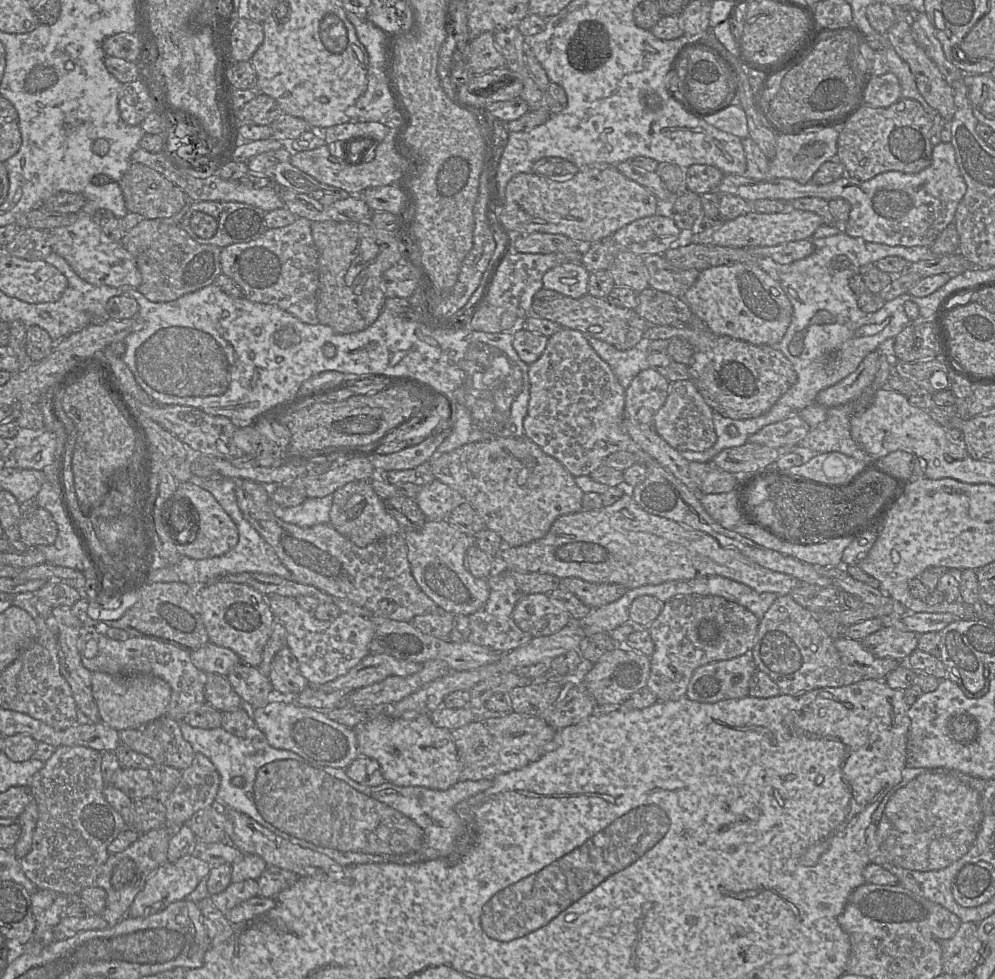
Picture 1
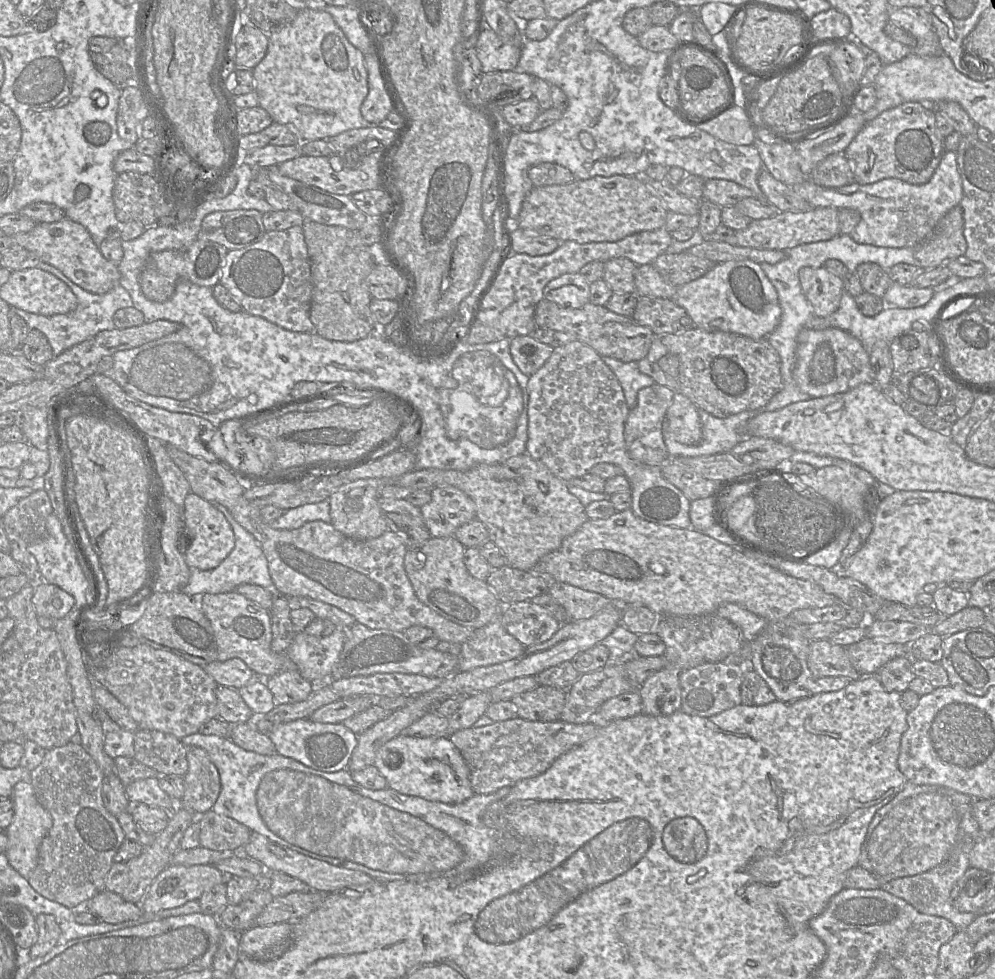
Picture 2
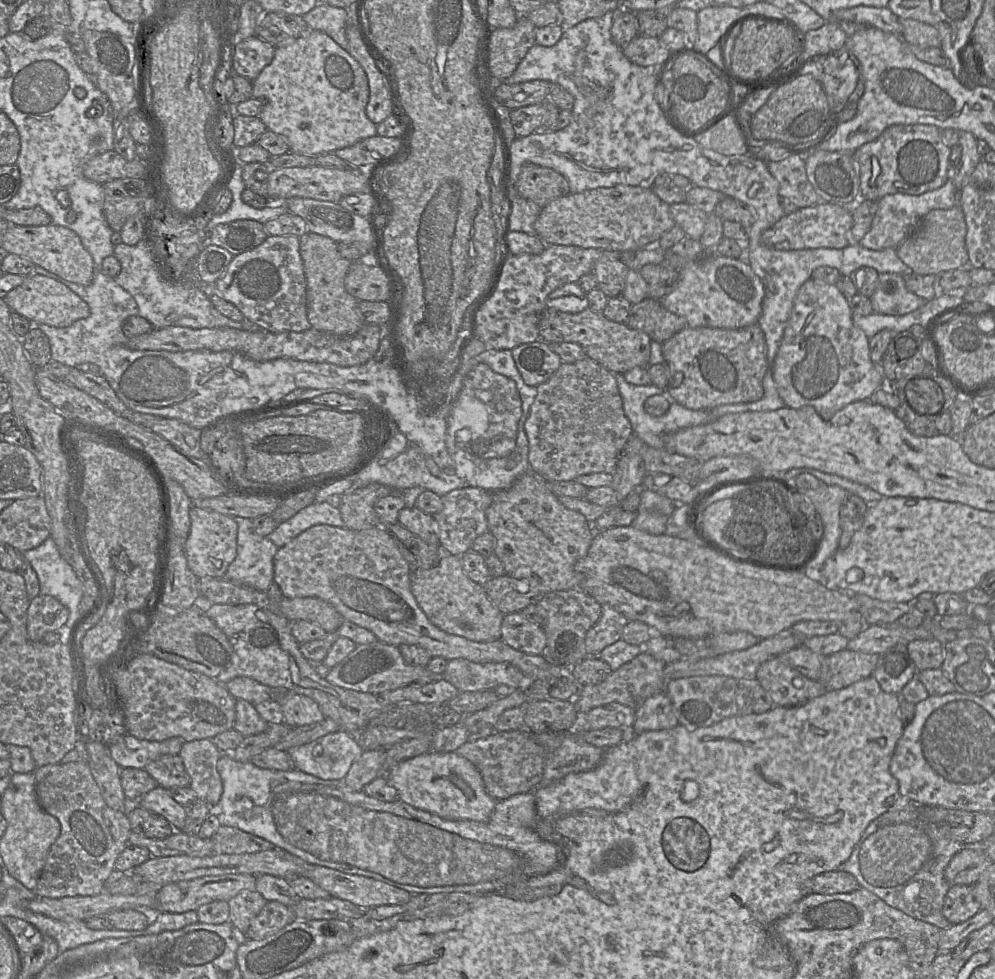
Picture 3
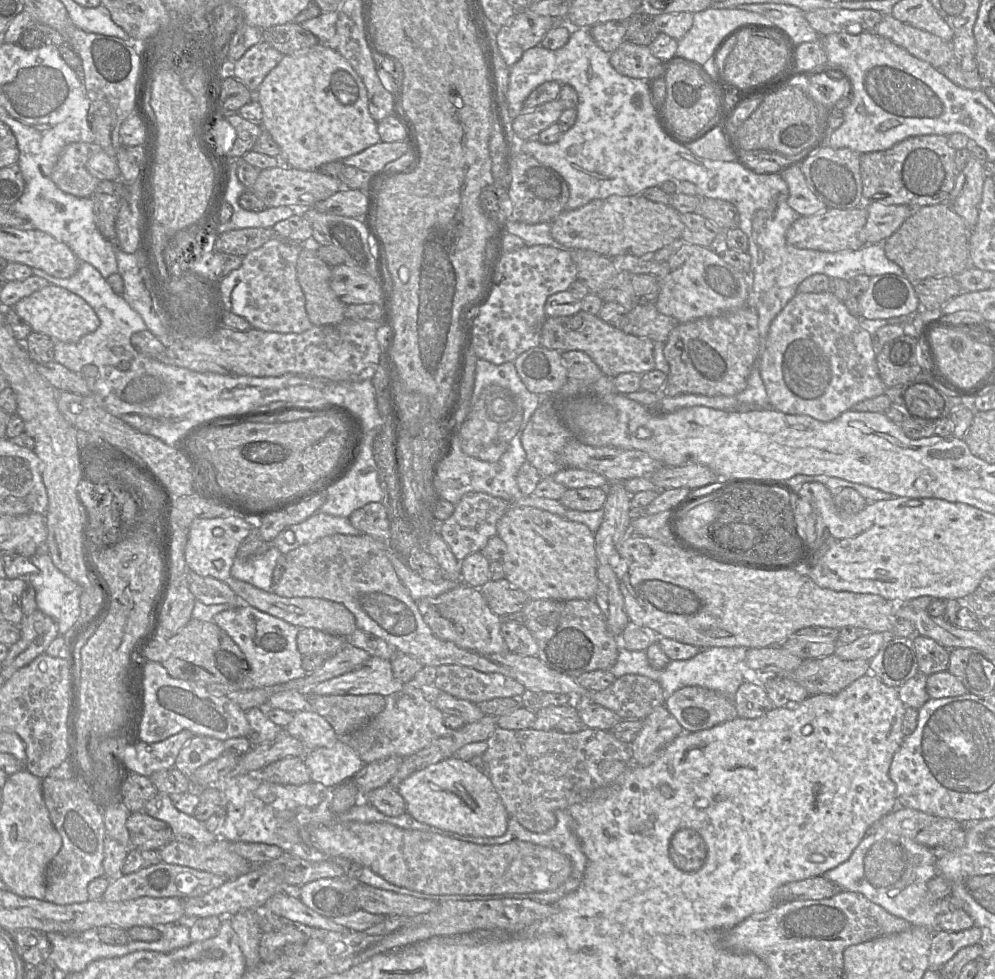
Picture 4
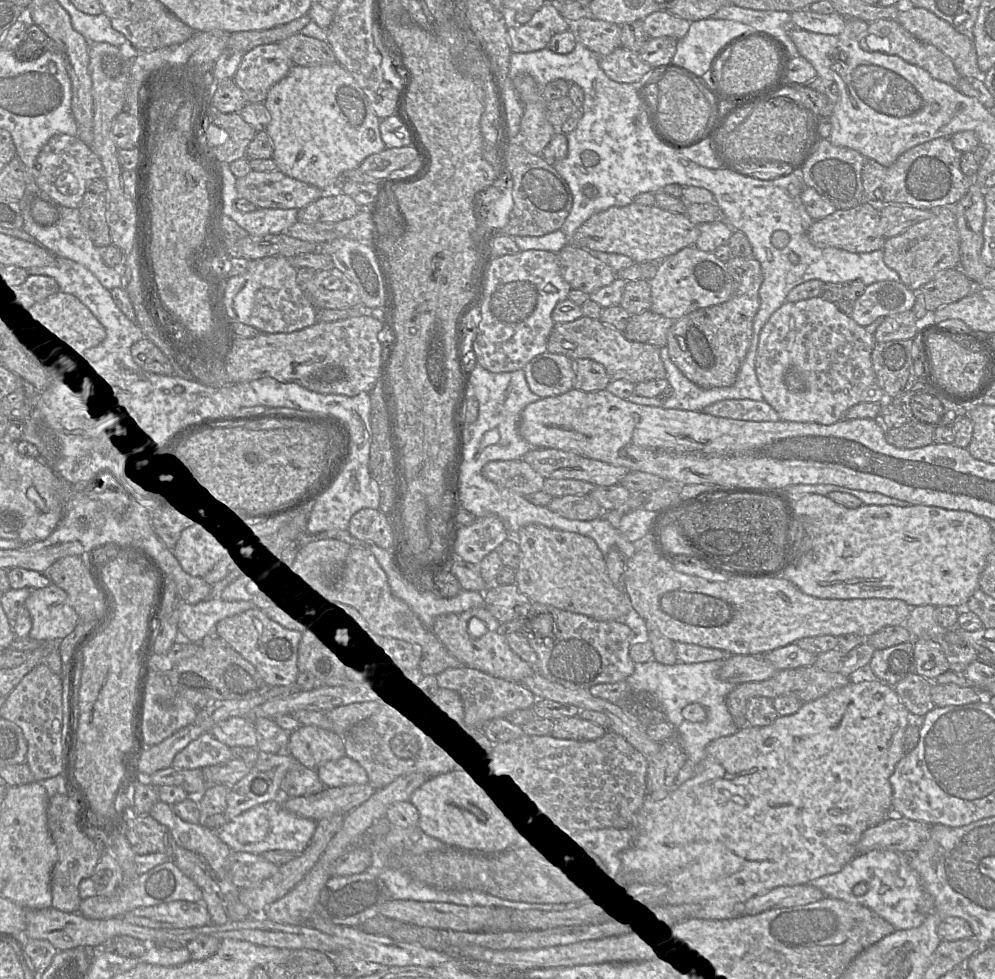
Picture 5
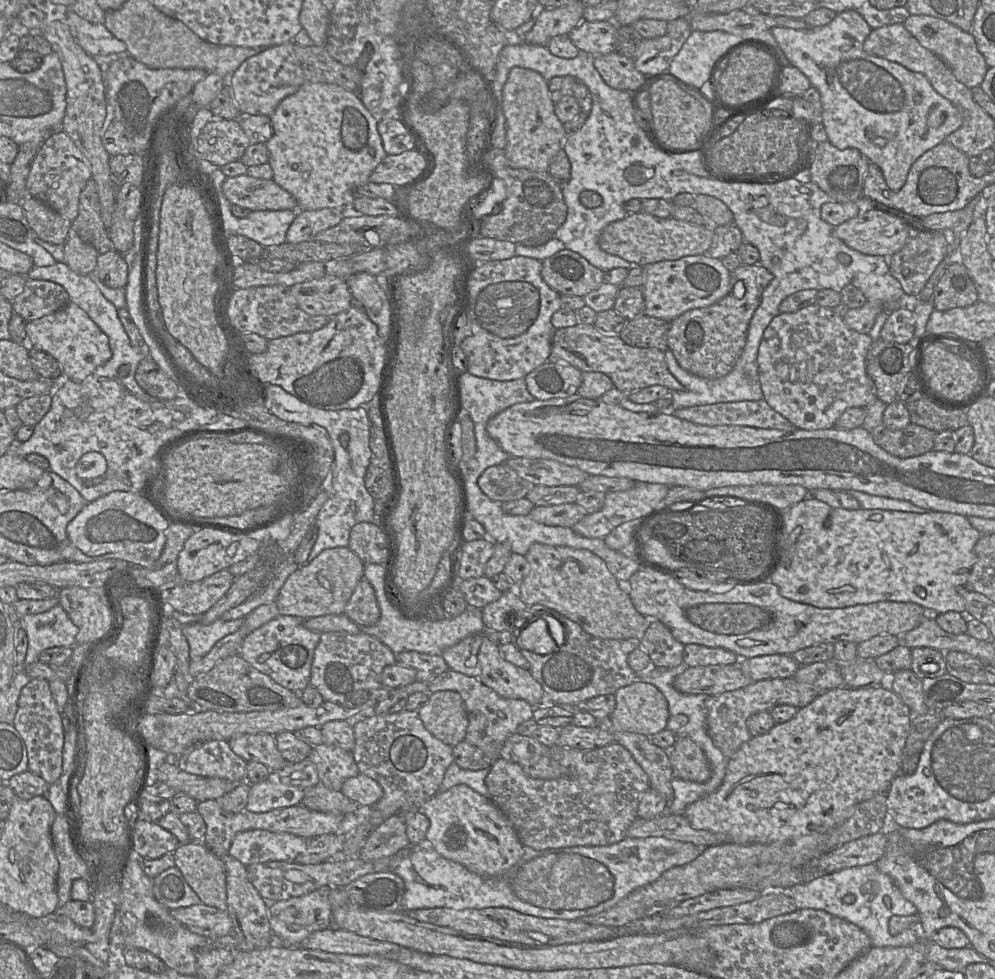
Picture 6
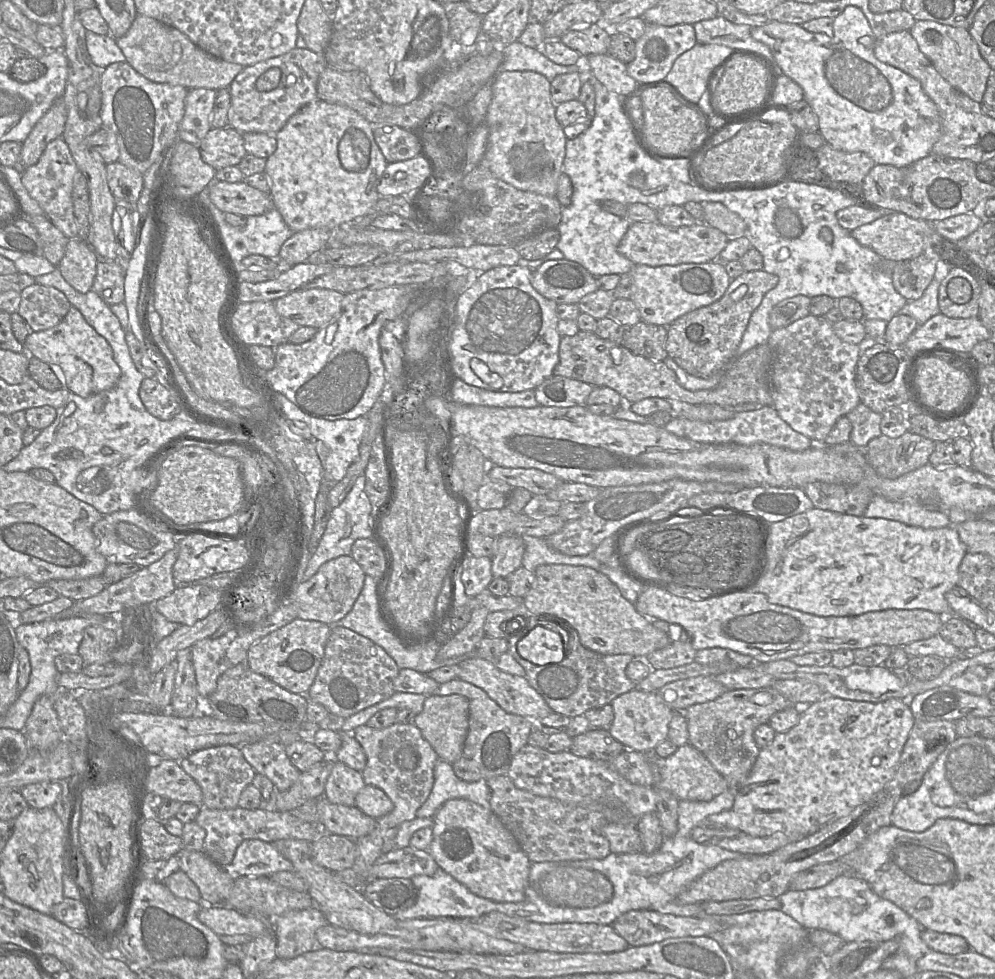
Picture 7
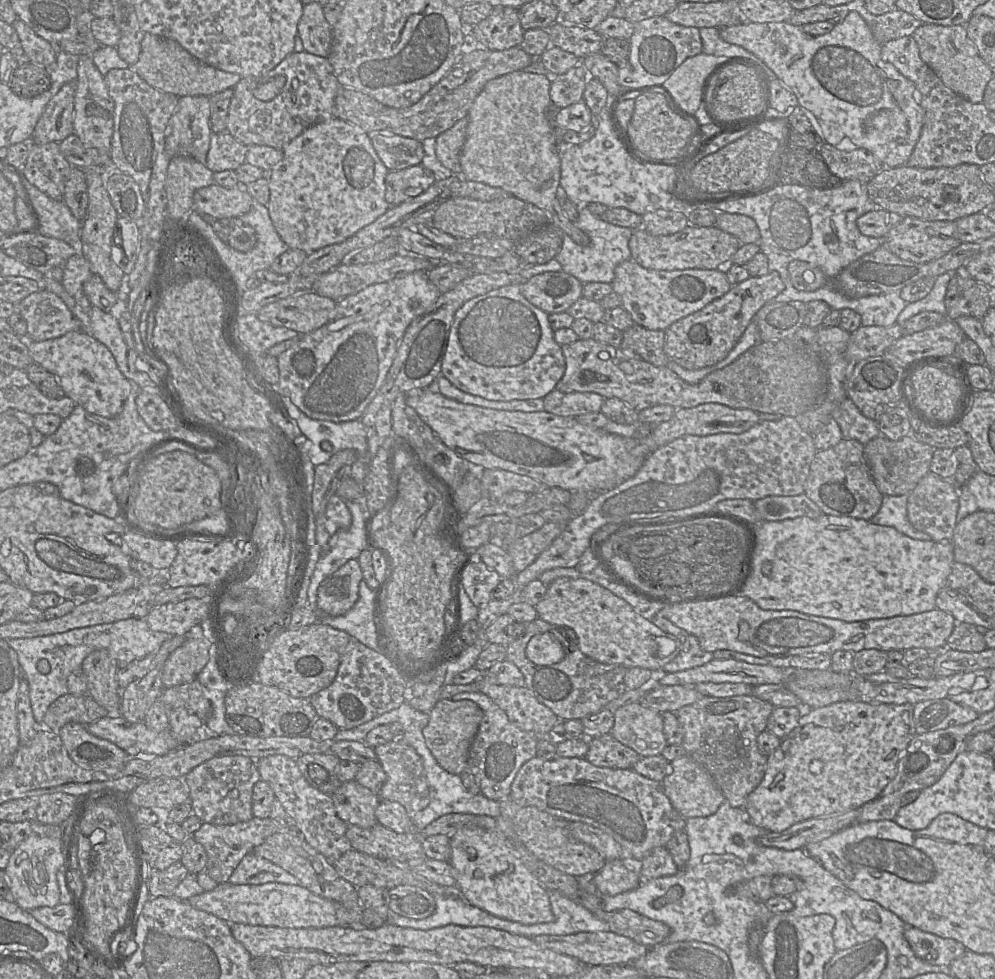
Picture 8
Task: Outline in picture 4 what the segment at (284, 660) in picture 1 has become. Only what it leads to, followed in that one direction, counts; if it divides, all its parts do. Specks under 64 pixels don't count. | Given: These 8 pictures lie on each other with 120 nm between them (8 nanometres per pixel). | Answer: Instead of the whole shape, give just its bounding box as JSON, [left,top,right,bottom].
[285,711,339,753]

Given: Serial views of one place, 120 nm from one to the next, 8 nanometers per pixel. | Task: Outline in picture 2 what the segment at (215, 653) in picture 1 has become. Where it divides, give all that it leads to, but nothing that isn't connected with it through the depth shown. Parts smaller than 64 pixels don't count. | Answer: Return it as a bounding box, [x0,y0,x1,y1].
[202,658,258,689]

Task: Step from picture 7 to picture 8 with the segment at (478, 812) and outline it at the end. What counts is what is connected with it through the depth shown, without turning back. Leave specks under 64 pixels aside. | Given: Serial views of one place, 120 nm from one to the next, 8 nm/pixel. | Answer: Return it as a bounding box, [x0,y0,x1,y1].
[449,827,554,925]

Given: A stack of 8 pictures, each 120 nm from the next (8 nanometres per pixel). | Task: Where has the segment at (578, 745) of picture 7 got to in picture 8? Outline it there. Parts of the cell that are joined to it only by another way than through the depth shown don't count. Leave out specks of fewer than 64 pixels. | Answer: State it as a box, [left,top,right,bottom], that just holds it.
[585,734,641,769]

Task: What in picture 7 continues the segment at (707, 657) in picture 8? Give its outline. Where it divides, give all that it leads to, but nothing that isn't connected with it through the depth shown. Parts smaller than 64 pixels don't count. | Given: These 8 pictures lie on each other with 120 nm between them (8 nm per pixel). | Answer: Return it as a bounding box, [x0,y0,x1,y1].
[646,618,696,670]

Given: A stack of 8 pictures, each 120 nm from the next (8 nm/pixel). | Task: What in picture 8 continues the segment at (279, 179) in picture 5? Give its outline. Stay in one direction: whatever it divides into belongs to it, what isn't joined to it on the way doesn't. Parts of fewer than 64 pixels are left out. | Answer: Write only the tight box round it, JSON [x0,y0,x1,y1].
[193,183,253,219]

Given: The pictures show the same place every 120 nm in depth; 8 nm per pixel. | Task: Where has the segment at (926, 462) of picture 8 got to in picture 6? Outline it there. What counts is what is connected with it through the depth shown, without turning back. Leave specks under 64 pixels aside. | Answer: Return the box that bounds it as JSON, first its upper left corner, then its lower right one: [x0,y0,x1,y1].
[872,423,936,458]

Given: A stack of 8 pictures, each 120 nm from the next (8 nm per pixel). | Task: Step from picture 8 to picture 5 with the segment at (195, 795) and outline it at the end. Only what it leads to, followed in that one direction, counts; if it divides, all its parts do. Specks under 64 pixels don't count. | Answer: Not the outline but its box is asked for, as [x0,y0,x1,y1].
[173,733,234,769]

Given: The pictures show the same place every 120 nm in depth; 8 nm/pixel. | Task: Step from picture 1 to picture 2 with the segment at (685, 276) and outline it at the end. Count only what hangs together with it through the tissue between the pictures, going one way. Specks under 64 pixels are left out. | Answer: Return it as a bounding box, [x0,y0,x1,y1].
[634,264,679,299]

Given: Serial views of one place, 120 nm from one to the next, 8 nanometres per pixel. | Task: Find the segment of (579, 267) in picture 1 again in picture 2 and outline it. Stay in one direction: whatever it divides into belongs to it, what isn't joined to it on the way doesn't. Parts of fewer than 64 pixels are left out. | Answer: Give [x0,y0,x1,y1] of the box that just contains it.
[543,272,590,308]

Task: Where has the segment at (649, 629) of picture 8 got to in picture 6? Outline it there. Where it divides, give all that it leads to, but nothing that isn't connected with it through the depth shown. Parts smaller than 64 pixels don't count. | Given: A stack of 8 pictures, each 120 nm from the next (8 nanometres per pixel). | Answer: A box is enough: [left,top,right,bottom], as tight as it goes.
[515,543,649,639]

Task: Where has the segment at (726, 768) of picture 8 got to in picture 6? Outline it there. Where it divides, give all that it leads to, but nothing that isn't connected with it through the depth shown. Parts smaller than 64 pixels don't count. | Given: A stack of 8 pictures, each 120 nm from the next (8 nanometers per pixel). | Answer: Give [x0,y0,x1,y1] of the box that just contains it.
[705,677,820,758]

